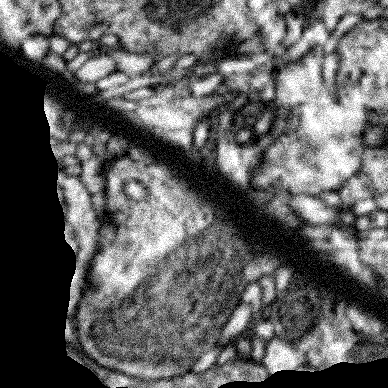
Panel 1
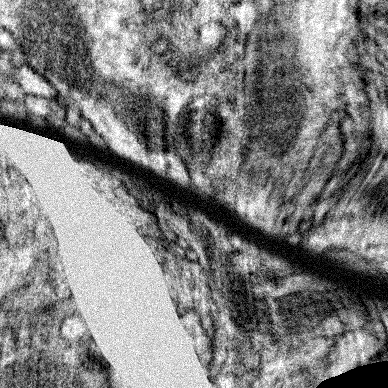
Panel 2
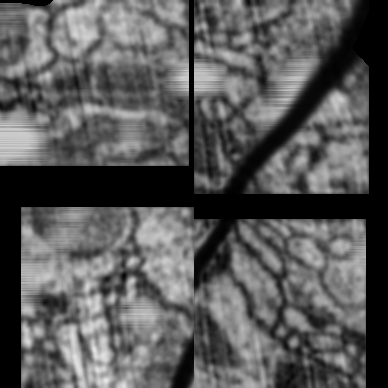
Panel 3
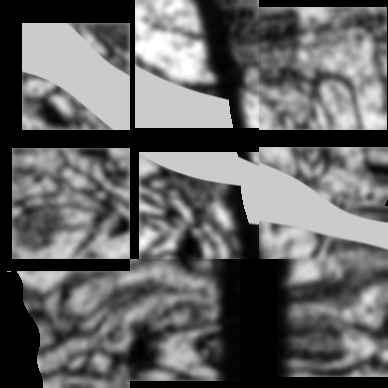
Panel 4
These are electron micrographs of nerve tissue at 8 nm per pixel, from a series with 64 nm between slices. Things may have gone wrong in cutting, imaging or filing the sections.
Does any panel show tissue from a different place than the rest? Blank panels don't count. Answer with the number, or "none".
none

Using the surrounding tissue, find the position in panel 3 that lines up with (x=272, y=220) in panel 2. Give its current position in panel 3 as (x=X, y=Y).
(x=158, y=271)

